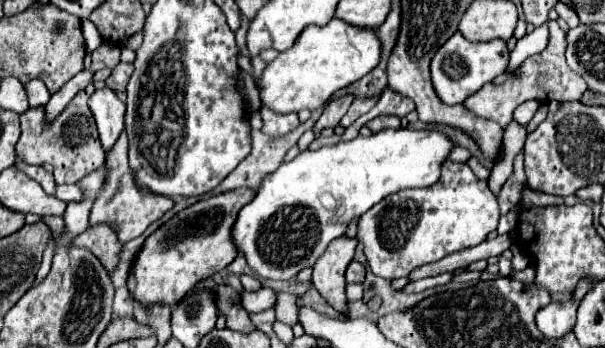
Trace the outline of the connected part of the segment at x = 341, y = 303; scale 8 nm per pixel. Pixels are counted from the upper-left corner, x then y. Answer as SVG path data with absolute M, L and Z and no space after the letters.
M340 237L334 239L320 261L314 263L314 287L318 293L342 315L348 317L348 301L346 301L346 267L354 257L354 247L358 245L356 239Z

